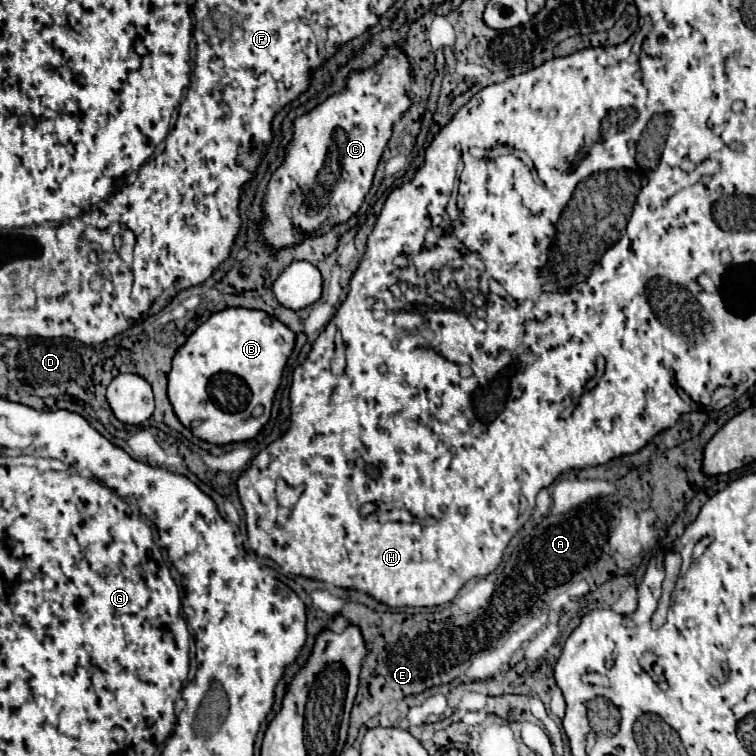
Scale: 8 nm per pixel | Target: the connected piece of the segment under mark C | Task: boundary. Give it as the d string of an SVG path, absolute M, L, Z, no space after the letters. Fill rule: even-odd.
M389 46L385 48L383 62L365 72L351 72L345 92L327 98L315 110L293 122L295 126L293 142L287 150L283 166L273 174L267 186L267 198L263 202L265 220L261 224L261 232L271 248L283 248L295 244L305 234L313 232L323 234L331 226L349 220L361 208L363 198L371 188L373 174L383 154L383 148L391 138L391 126L411 104L407 98L407 84L409 84L409 60L397 46ZM375 70L381 72L379 82L373 82Z

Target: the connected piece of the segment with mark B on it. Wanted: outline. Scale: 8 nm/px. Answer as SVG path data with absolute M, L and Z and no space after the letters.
M247 308L215 312L173 356L167 394L181 424L211 444L255 438L271 416L273 396L293 344L295 334L265 312Z

